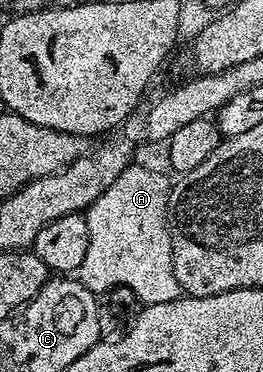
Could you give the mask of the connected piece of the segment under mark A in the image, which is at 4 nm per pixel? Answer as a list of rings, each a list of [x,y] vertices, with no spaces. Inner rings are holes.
[[[131,163],[104,192],[94,200],[84,216],[88,223],[88,251],[80,263],[76,277],[82,286],[95,295],[101,295],[108,289],[123,285],[131,289],[143,306],[156,303],[168,303],[182,293],[180,283],[172,267],[170,250],[170,226],[168,224],[168,206],[170,204],[171,178],[166,178],[158,169],[149,169],[146,165]]]

